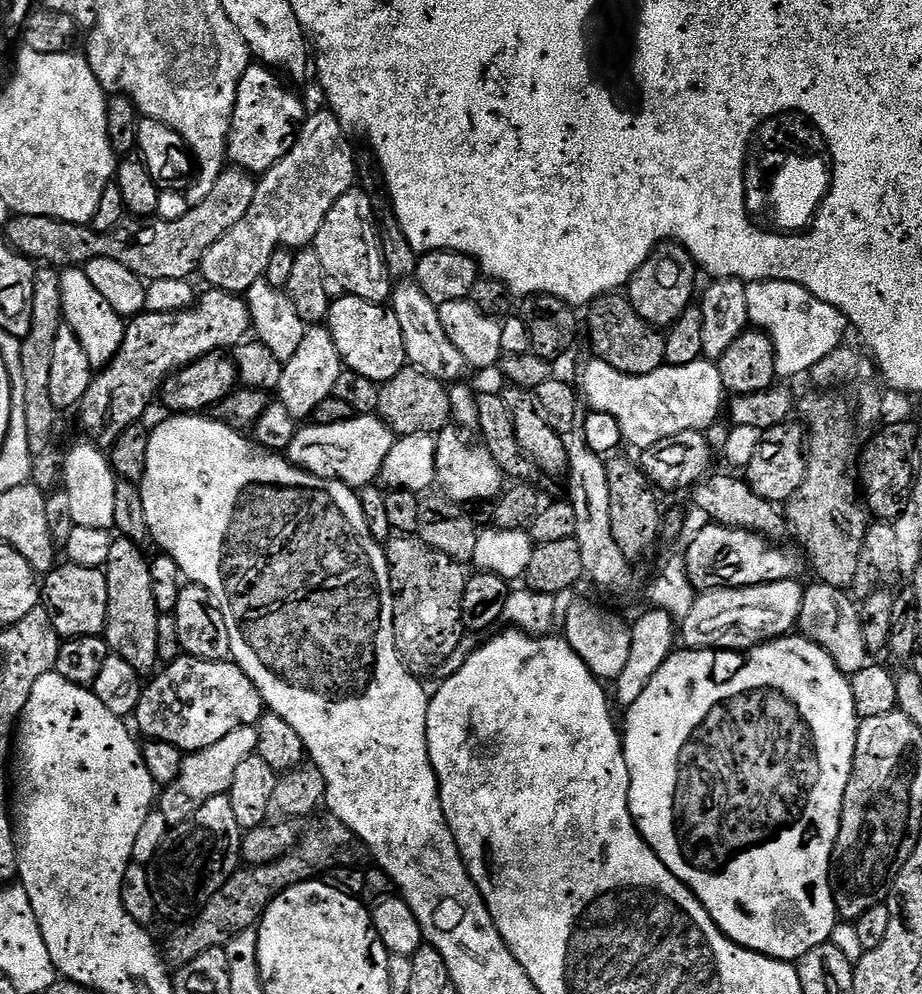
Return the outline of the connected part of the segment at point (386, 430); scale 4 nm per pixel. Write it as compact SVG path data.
M379 415L355 416L340 424L309 423L301 427L286 450L287 459L297 468L304 468L323 480L340 480L353 490L377 483L386 456L397 442L391 428Z

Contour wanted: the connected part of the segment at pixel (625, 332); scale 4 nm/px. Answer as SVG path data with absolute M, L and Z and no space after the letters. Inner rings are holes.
M605 294L592 301L588 312L588 336L592 339L592 348L599 359L605 360L619 372L627 376L650 374L654 370L665 367L664 345L665 333L661 329L648 324L634 310L624 294Z

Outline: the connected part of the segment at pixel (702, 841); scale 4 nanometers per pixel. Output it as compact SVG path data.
M799 634L782 636L778 640L769 640L767 644L760 644L756 648L747 650L713 650L711 648L676 650L666 658L666 662L662 662L662 666L658 666L658 674L654 674L654 678L650 678L650 686L646 686L646 690L642 690L642 698L638 698L638 702L627 705L626 712L628 712L628 717L625 718L624 724L622 720L622 743L624 745L626 766L630 770L628 805L630 806L632 820L636 824L636 829L640 831L641 838L652 847L656 857L691 890L692 895L700 901L700 905L707 910L710 918L719 926L720 931L734 943L740 944L744 948L749 948L752 952L761 952L763 956L771 956L774 960L785 962L799 962L810 950L814 950L820 944L829 943L832 938L832 932L836 929L838 923L838 913L836 903L832 897L832 881L830 879L832 851L836 845L838 830L840 829L840 815L842 814L842 802L846 794L846 786L852 777L858 730L861 722L860 717L856 715L852 681L836 665L834 658L830 658L830 654L822 646L818 646L812 640L808 640L805 636Z

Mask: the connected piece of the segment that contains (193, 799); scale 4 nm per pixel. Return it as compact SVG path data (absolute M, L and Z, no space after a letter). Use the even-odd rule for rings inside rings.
M249 726L236 728L230 734L226 734L222 742L214 742L214 746L187 753L178 778L167 784L158 796L158 811L166 818L168 825L175 826L186 822L203 804L210 802L210 798L228 794L238 766L245 762L246 758L254 755L257 746L258 734L255 727Z

